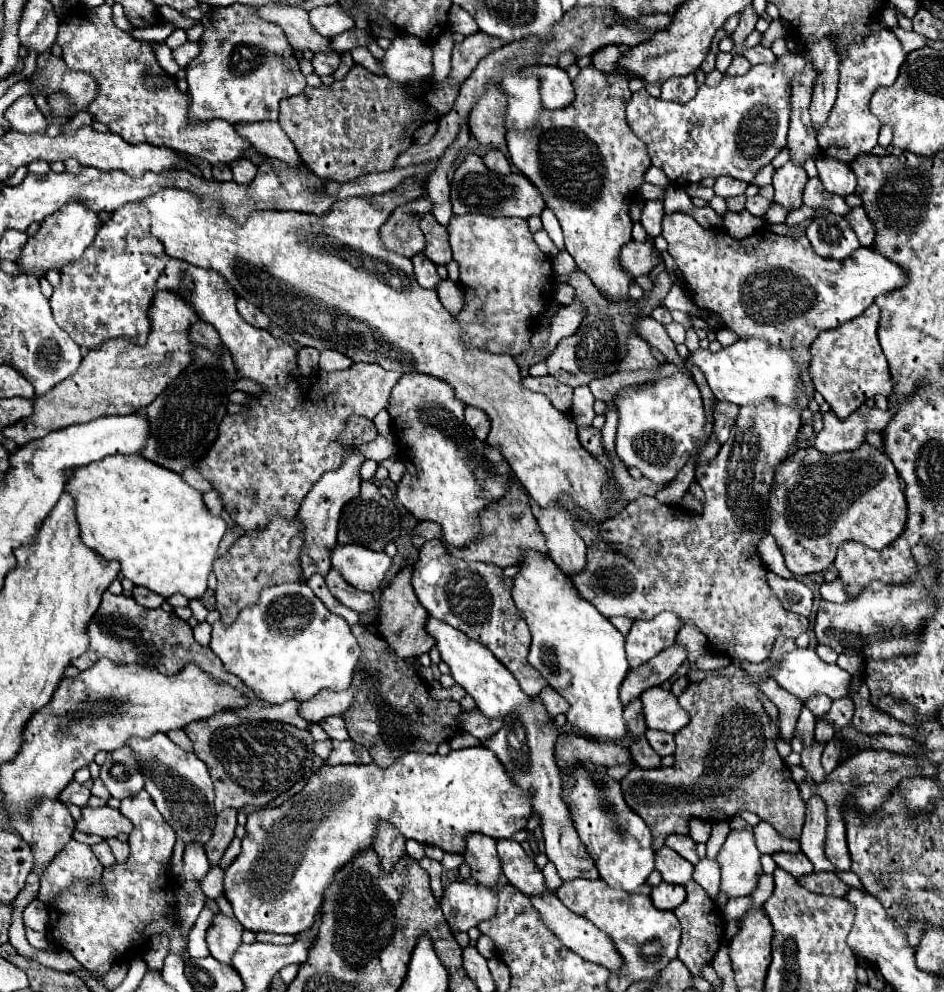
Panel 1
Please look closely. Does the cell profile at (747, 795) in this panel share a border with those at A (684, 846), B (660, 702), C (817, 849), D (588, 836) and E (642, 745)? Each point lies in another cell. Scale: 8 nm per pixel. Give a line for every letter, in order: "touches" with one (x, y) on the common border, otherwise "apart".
A: touches (673, 834)
B: touches (687, 713)
C: touches (804, 820)
D: touches (639, 816)
E: touches (647, 769)

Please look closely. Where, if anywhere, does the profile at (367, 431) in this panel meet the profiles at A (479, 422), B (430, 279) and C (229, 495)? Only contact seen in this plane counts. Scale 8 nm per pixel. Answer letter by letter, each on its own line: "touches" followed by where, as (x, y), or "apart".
A: apart
B: apart
C: touches (343, 427)

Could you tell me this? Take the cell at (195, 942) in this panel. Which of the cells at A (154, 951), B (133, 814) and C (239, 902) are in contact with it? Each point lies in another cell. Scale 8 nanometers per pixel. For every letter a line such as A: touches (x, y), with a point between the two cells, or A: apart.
A: apart
B: touches (187, 944)
C: apart

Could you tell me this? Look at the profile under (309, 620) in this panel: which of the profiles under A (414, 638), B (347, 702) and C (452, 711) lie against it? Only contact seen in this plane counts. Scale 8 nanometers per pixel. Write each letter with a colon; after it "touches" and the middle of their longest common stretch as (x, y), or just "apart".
A: apart
B: touches (324, 689)
C: touches (360, 655)

